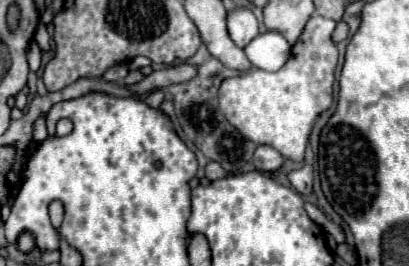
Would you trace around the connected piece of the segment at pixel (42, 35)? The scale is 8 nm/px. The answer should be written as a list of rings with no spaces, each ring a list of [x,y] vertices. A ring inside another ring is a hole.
[[[40,24],[40,30],[36,30],[36,36],[34,36],[34,42],[40,46],[42,52],[48,52],[50,50],[50,36],[46,32],[46,26]]]

